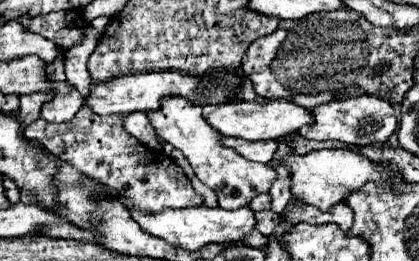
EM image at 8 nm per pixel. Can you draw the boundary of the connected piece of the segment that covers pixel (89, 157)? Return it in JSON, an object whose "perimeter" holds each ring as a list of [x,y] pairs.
{"perimeter":[[[87,105],[67,123],[49,123],[41,117],[25,127],[25,137],[39,141],[51,155],[71,163],[85,177],[99,181],[115,189],[121,197],[135,203],[143,213],[159,213],[167,207],[183,209],[201,205],[203,197],[195,193],[191,181],[183,169],[173,163],[167,155],[147,149],[139,139],[127,133],[123,127],[125,115],[95,115]]]}

